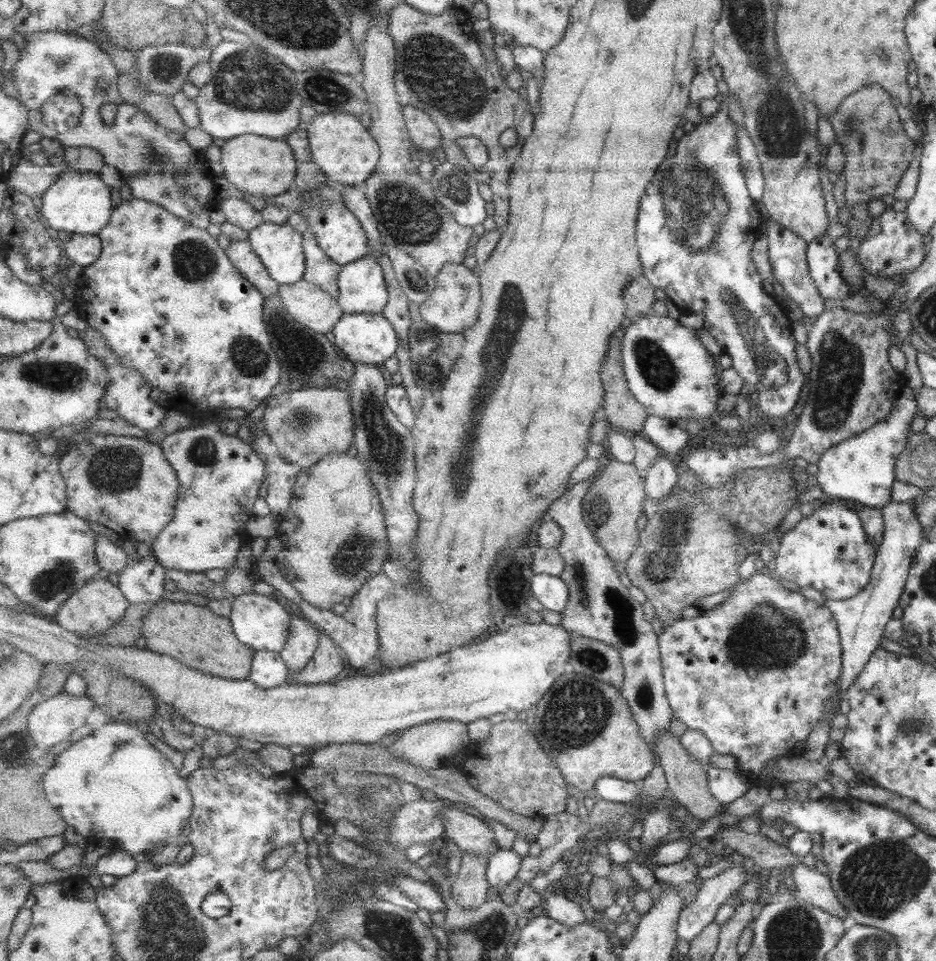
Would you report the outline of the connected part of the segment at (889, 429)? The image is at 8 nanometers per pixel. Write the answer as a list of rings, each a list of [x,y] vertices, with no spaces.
[[[906,385],[894,401],[888,418],[862,434],[836,444],[821,456],[812,470],[816,471],[816,484],[824,497],[855,500],[876,509],[890,503],[892,483],[895,481],[895,462],[905,447],[908,430],[917,412],[916,392]]]

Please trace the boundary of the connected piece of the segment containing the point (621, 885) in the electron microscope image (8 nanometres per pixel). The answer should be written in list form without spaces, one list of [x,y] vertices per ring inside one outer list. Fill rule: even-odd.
[[[615,864],[612,876],[593,879],[589,890],[589,900],[596,911],[602,913],[612,904],[616,904],[620,889],[628,891],[629,894],[630,888],[638,884],[629,871],[628,868]]]

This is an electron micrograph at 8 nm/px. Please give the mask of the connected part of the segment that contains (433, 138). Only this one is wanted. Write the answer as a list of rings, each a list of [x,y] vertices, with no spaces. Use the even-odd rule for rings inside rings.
[[[405,106],[405,120],[409,125],[413,142],[419,148],[427,150],[430,154],[436,148],[442,147],[443,135],[432,116],[416,106]]]

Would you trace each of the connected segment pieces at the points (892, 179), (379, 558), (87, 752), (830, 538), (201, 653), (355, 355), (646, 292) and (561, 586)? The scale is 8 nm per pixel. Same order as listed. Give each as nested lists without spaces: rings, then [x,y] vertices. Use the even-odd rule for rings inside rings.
[[[880,84],[863,85],[845,100],[838,114],[830,120],[836,133],[836,144],[844,147],[846,176],[846,205],[868,203],[885,194],[894,195],[896,187],[913,160],[914,140],[904,131],[903,122],[892,104],[892,98]]]
[[[334,452],[330,456],[326,456],[320,463],[310,469],[306,468],[300,472],[297,488],[294,491],[294,498],[290,510],[280,516],[280,528],[277,536],[283,542],[283,549],[275,559],[282,575],[291,582],[291,584],[300,592],[301,598],[304,598],[310,605],[323,609],[327,614],[332,613],[338,604],[344,602],[344,598],[355,598],[358,592],[373,579],[374,576],[382,572],[382,566],[386,562],[388,556],[388,532],[386,532],[386,506],[382,506],[382,496],[376,492],[377,486],[374,484],[373,474],[370,473],[370,466],[366,464],[366,460],[362,456],[352,456],[348,453],[340,454]]]
[[[118,722],[104,725],[102,728],[94,730],[92,734],[84,737],[81,741],[74,742],[70,748],[58,755],[57,760],[58,766],[54,766],[52,770],[49,770],[46,774],[46,780],[44,780],[47,795],[49,796],[50,802],[62,813],[62,816],[65,816],[66,821],[68,821],[68,823],[75,828],[77,833],[81,834],[88,843],[98,843],[102,838],[112,838],[117,841],[118,849],[127,850],[141,858],[147,852],[153,852],[169,843],[174,843],[178,836],[182,836],[184,830],[190,825],[190,820],[194,814],[195,798],[193,796],[193,790],[190,788],[188,778],[182,776],[182,770],[176,768],[174,762],[172,762],[164,752],[160,752],[154,744],[151,744],[148,738],[144,736],[144,732],[138,730],[135,725]]]
[[[832,501],[812,509],[810,514],[804,515],[792,529],[781,536],[779,550],[775,552],[775,572],[777,578],[794,582],[800,588],[814,588],[826,599],[850,599],[868,584],[876,552],[862,528],[858,514],[846,505]]]
[[[163,599],[144,620],[144,638],[151,652],[178,656],[184,664],[214,676],[246,680],[253,671],[257,650],[238,639],[231,618],[216,614],[208,606]]]
[[[345,313],[338,326],[333,330],[334,346],[342,351],[344,358],[354,363],[366,363],[383,366],[400,348],[400,336],[393,321],[384,313]]]
[[[640,276],[638,280],[630,282],[630,288],[626,288],[626,304],[629,305],[629,318],[631,322],[642,315],[650,315],[654,311],[656,302],[656,286],[646,276]]]
[[[536,574],[533,579],[533,594],[547,610],[562,614],[569,608],[570,588],[561,577]]]

